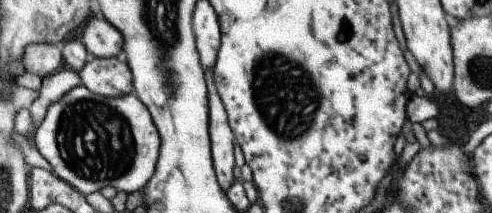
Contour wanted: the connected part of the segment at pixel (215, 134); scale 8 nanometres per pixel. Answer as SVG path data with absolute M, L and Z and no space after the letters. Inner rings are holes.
M206 69L204 78L207 90L208 107L208 138L210 145L210 158L216 184L223 193L227 193L232 181L233 153L235 144L228 121L216 89L212 84L211 69Z

